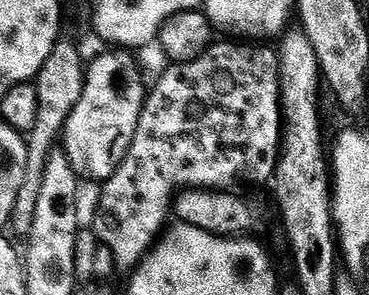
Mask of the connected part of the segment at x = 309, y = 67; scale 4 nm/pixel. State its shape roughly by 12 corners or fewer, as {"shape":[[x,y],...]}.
{"shape":[[288,32],[279,207],[303,273],[340,265],[313,43]]}

